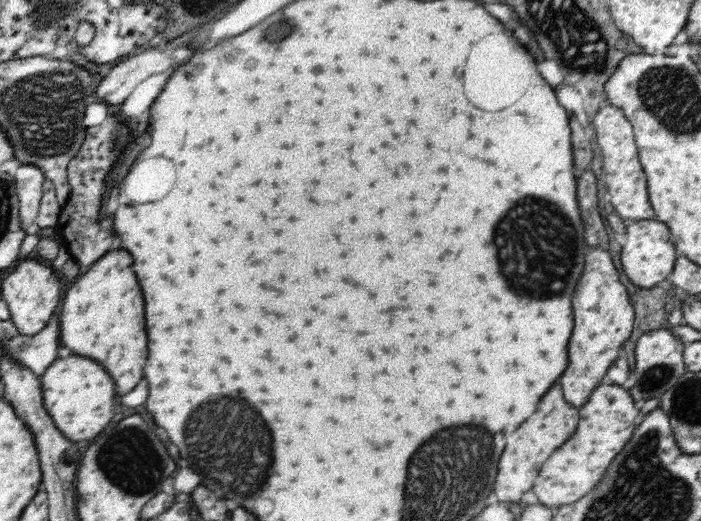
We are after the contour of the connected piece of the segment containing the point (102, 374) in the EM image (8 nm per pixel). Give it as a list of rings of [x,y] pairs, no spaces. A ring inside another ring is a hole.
[[[80,355],[58,357],[40,376],[42,401],[62,435],[77,444],[96,438],[114,418],[116,384],[104,365]]]

